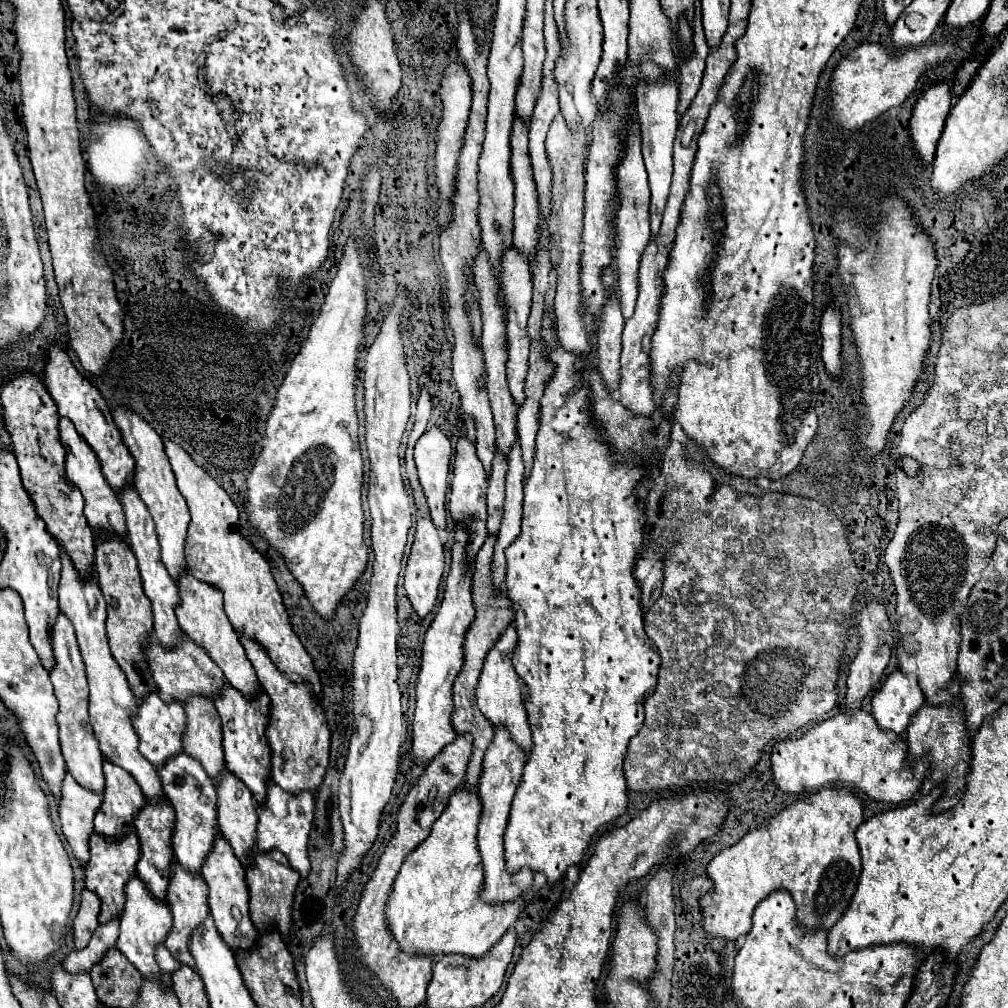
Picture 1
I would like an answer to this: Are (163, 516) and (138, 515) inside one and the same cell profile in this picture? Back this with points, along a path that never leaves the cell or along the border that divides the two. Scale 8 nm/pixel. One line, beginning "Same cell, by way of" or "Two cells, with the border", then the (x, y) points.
Two cells, with the border (133, 483), (155, 522), (156, 534), (161, 546), (162, 562), (166, 565), (172, 578), (176, 580)

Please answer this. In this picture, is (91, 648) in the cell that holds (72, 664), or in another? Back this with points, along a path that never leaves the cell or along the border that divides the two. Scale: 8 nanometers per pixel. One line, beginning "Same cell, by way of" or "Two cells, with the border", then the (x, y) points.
Two cells, with the border (61, 611), (65, 614), (65, 617), (69, 618), (69, 621), (72, 621), (77, 645), (85, 664), (85, 675), (89, 684), (89, 721), (97, 740)

